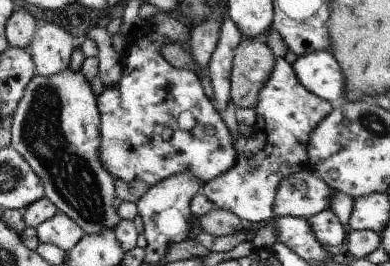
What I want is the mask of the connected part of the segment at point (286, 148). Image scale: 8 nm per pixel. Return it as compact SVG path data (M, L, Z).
M278 56L254 109L256 121L251 134L233 137L238 153L236 165L220 177L204 183L201 191L216 208L232 212L242 221L262 223L274 217L274 203L281 181L310 169L310 134L333 109L328 100L318 97L298 81L297 73L284 56Z

